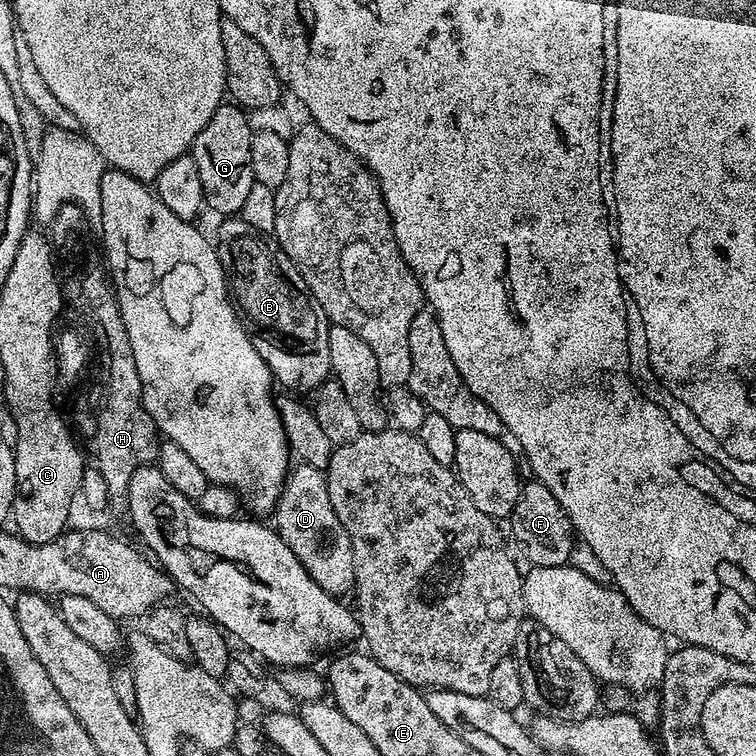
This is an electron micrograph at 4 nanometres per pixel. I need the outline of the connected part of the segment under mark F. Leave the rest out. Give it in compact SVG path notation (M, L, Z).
M532 478L523 485L516 508L510 517L512 536L524 547L524 556L529 565L538 567L562 567L572 559L574 549L574 533L572 523L562 510L558 498L546 490L539 480Z

